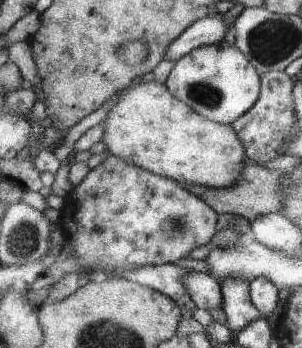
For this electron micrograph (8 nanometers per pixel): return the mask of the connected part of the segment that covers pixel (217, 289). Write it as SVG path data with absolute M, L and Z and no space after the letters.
M190 270L183 276L183 282L191 293L195 307L208 311L219 310L219 308L224 310L225 293L222 282L217 276Z

